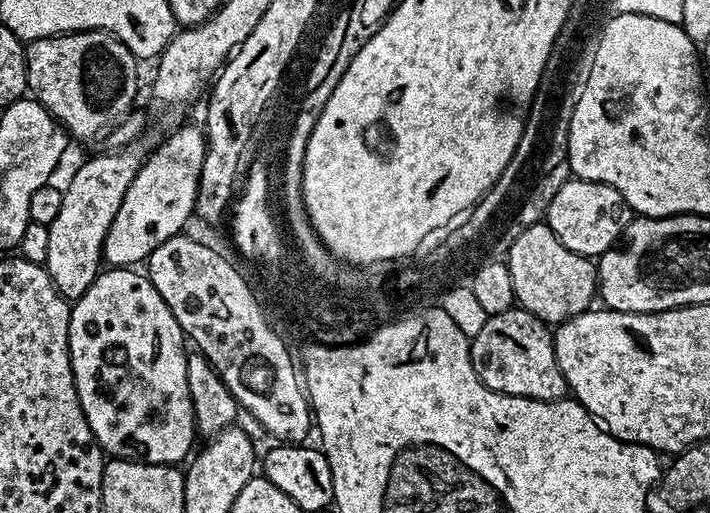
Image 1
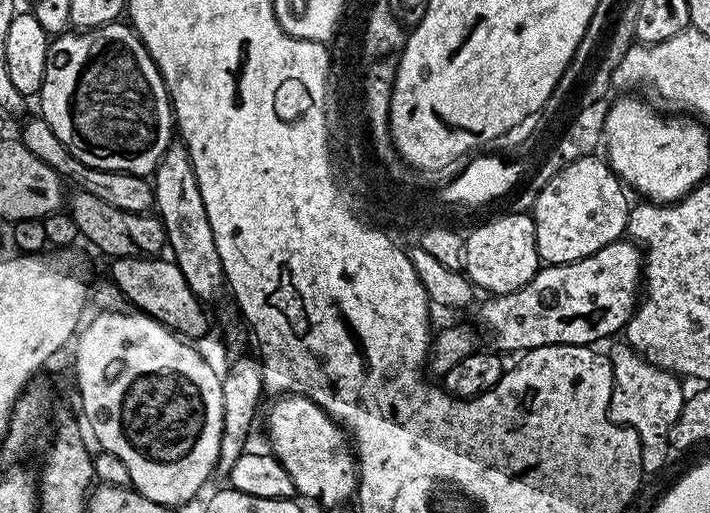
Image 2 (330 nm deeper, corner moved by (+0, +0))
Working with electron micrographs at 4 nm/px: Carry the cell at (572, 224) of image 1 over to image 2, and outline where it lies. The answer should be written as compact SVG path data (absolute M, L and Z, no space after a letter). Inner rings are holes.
M595 155L570 162L538 194L530 215L536 223L536 245L545 265L573 264L625 235L630 211L629 193L619 176Z

